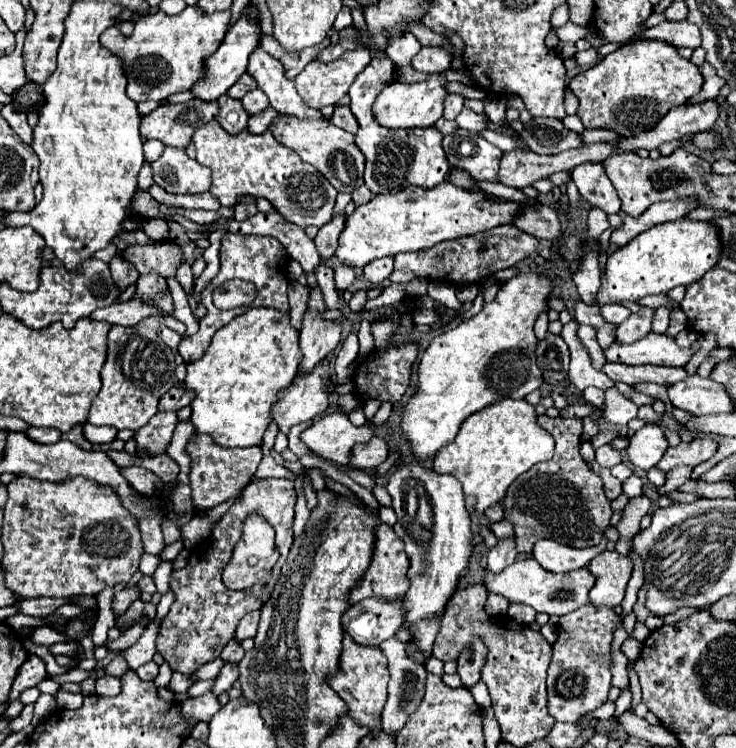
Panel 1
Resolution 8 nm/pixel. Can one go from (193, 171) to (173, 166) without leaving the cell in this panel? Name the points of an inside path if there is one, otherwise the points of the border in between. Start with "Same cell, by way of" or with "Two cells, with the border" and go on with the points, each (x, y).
Same cell, by way of (183, 172)

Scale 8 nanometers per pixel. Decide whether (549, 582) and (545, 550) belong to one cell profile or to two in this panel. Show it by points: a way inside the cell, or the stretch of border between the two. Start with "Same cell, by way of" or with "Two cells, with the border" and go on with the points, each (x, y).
Two cells, with the border (531, 556), (546, 571), (555, 574), (571, 573), (572, 571), (587, 567)

